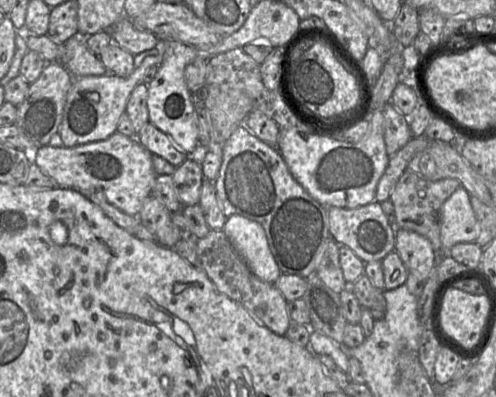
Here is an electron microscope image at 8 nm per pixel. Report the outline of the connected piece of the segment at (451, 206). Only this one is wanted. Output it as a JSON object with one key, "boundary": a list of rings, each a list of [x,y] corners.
{"boundary":[[[457,188],[442,204],[439,211],[440,253],[448,255],[450,249],[458,243],[474,242],[479,235],[479,225],[470,202],[470,194],[463,188]]]}

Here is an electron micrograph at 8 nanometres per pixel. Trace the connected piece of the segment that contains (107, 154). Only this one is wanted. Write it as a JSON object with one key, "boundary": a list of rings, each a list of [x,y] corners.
{"boundary":[[[119,132],[105,140],[90,142],[74,147],[45,145],[33,152],[33,162],[52,180],[52,187],[74,189],[82,195],[101,194],[105,200],[120,211],[131,216],[138,216],[144,202],[152,194],[156,177],[152,154],[136,138],[127,137]]]}

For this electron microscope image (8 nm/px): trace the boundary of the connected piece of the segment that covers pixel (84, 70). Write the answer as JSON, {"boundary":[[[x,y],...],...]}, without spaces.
{"boundary":[[[76,34],[63,43],[61,63],[73,77],[106,75],[107,68],[85,44],[87,36]]]}

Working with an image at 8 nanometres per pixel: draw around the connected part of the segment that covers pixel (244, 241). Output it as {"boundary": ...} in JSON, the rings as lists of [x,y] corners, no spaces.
{"boundary":[[[233,215],[227,218],[222,230],[260,280],[271,284],[278,280],[282,273],[259,223]]]}

